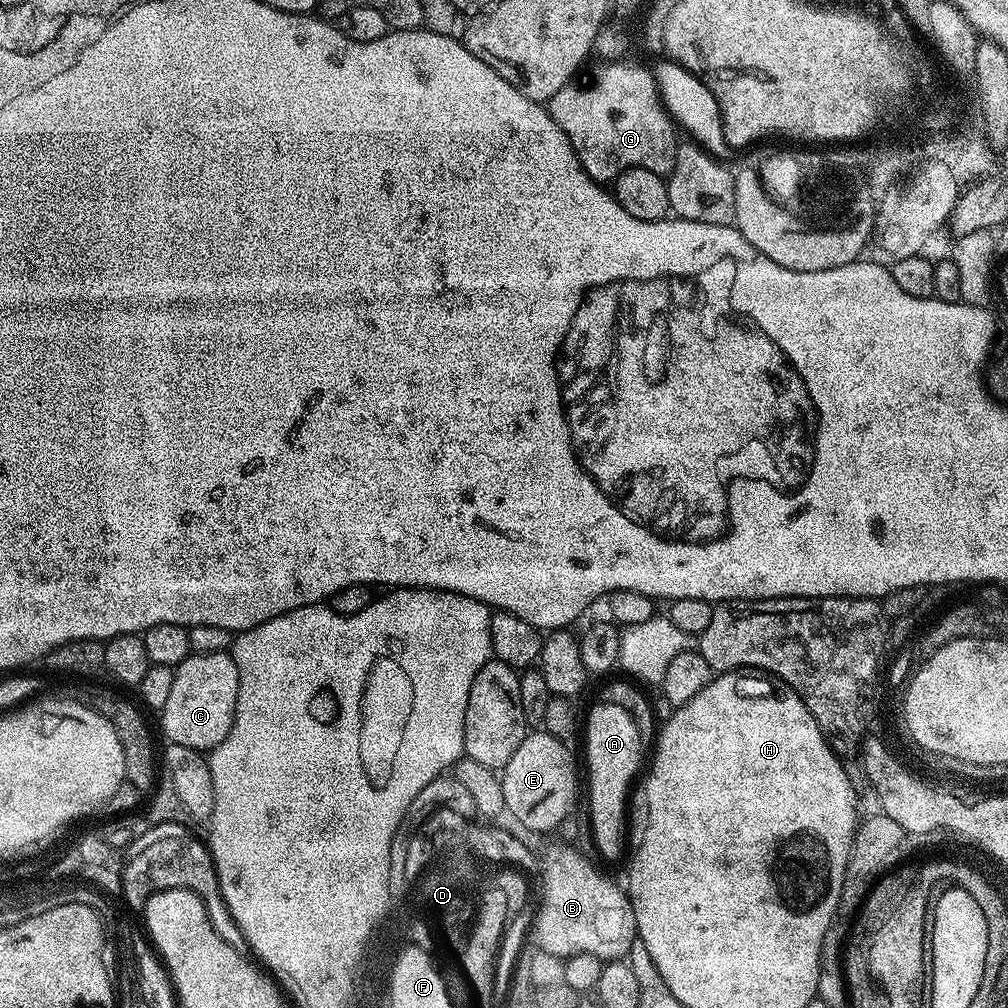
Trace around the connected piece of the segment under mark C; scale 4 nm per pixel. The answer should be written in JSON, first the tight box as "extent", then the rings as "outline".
{"extent":[159,652,238,753],"outline":[[[198,652],[189,654],[174,669],[174,686],[166,706],[159,709],[164,740],[178,746],[190,746],[196,752],[207,753],[217,748],[230,734],[238,702],[238,666],[228,652]]]}

